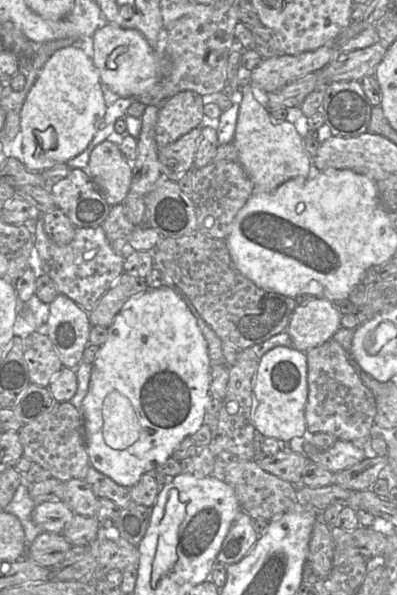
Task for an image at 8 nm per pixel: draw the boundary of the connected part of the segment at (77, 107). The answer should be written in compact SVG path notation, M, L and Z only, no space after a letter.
M77 45L57 50L28 92L20 114L23 164L42 172L81 154L90 144L107 110L99 70Z

